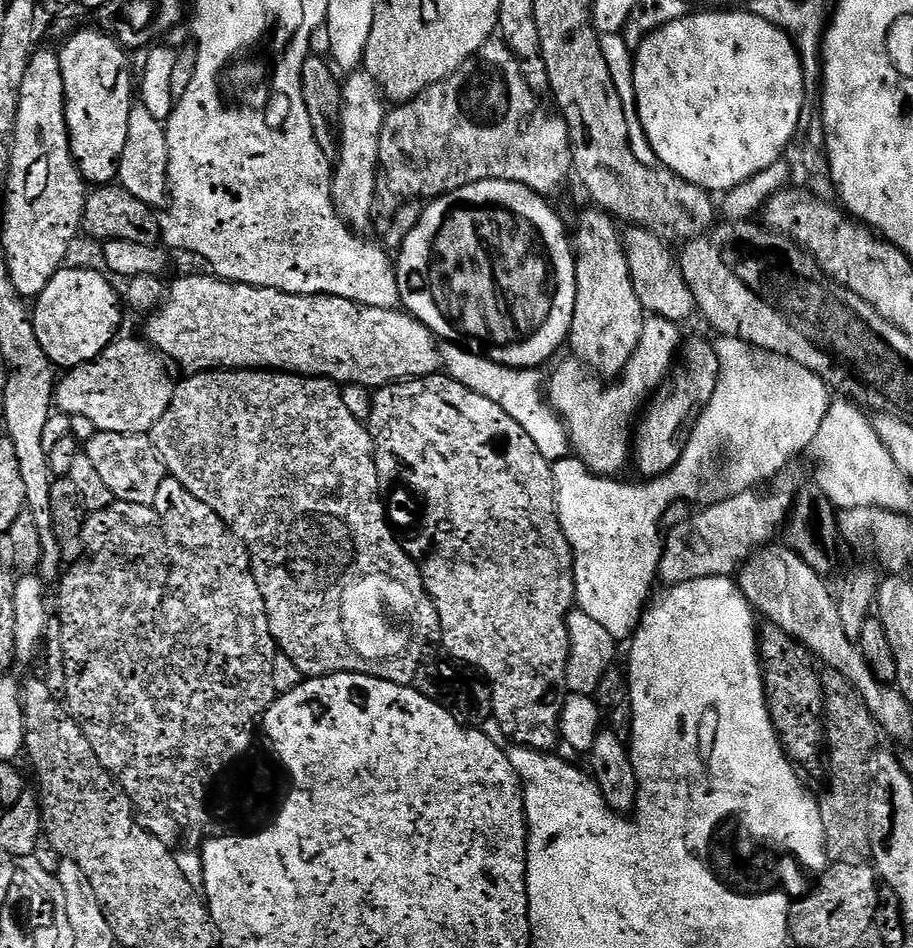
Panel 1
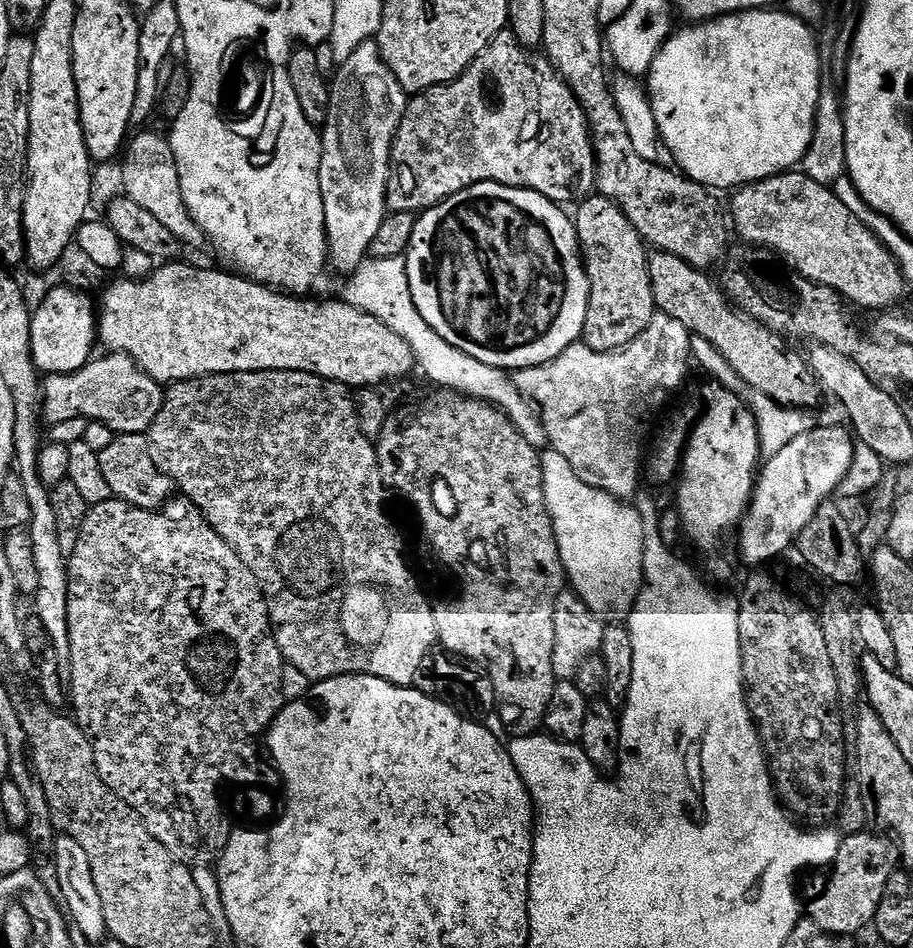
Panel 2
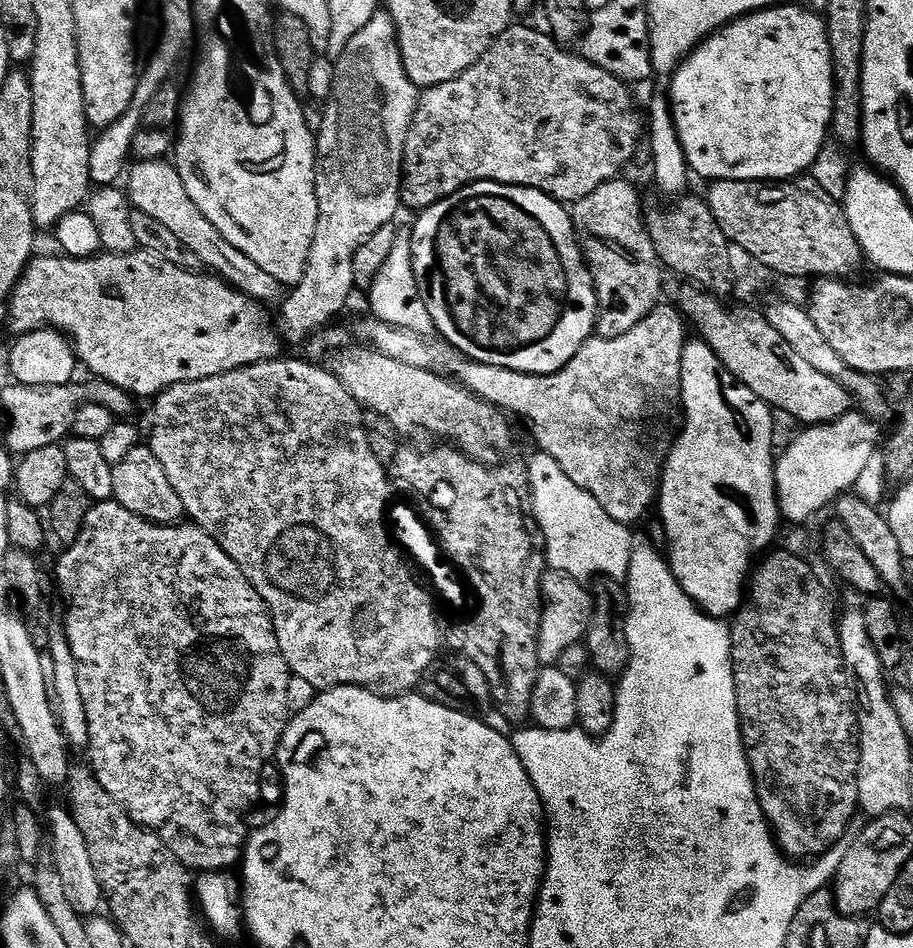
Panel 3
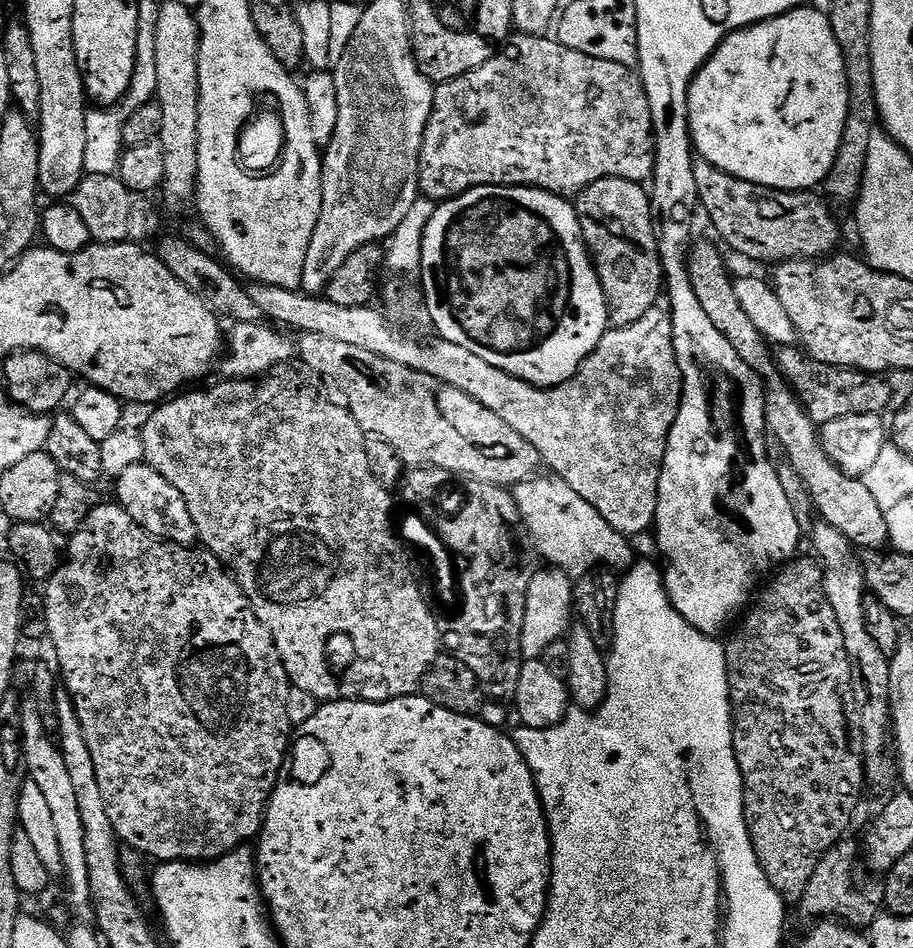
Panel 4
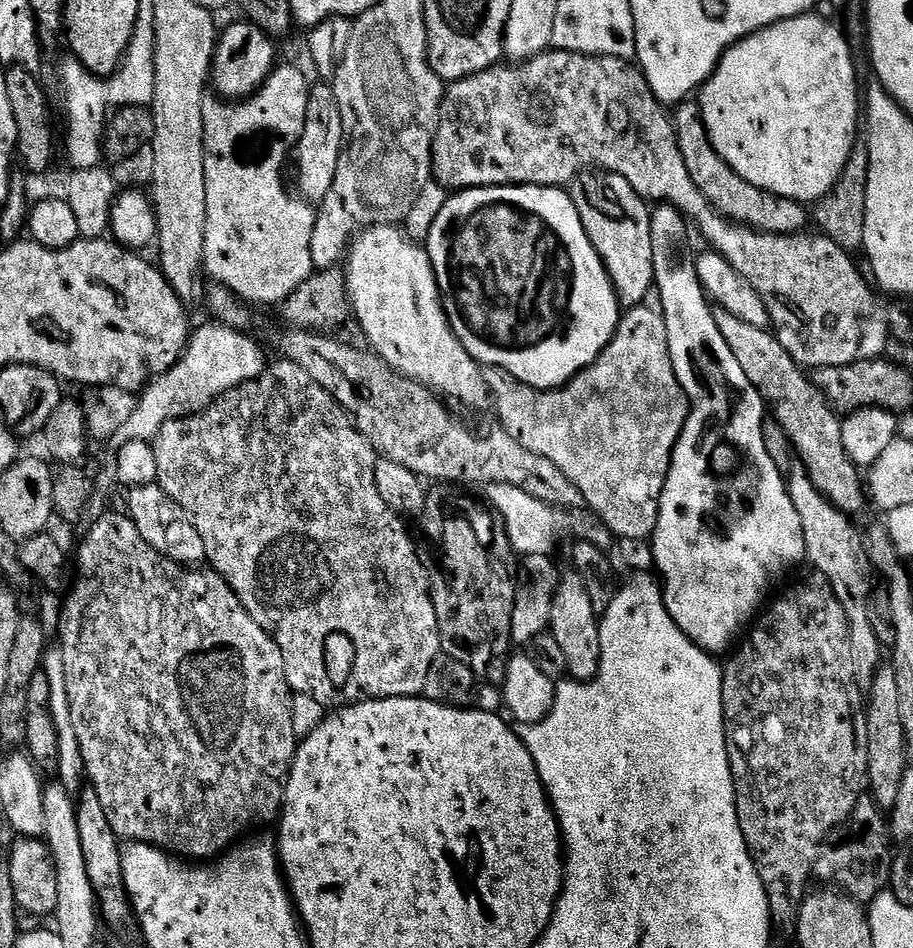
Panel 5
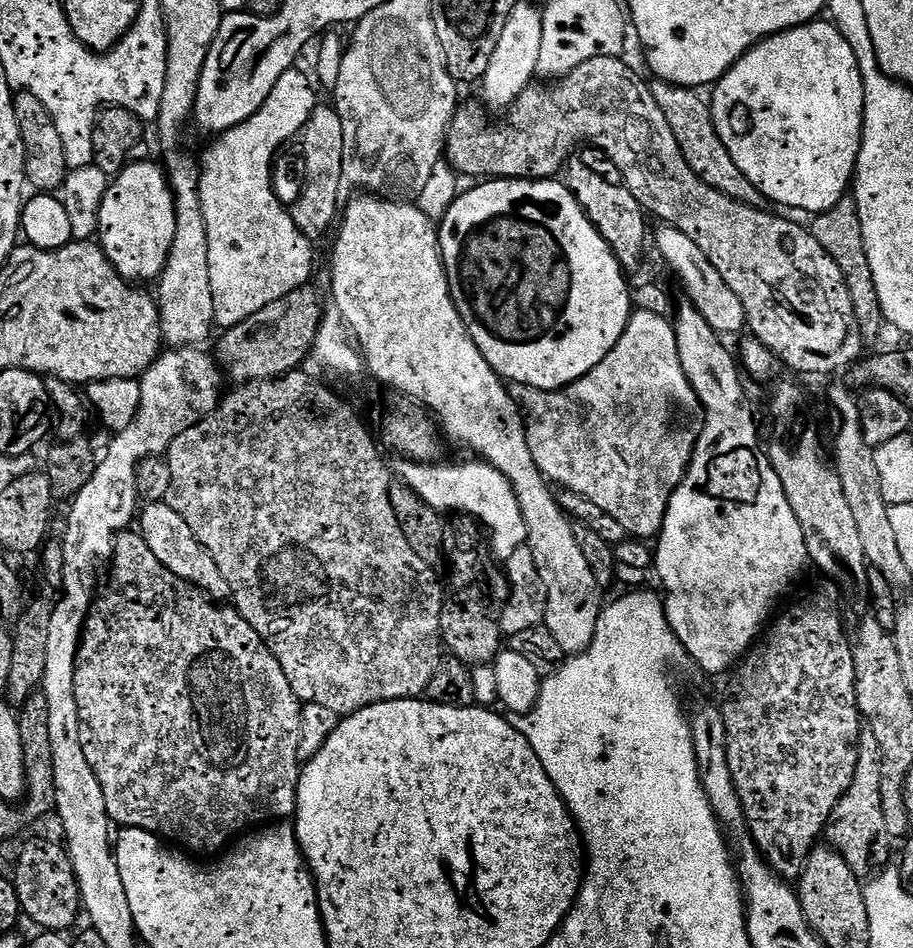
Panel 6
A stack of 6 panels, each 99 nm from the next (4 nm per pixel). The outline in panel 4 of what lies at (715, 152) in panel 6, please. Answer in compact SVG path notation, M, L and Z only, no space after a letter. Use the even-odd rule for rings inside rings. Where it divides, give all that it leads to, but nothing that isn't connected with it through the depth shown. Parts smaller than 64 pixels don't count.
M703 162L696 165L694 182L698 182L699 207L708 215L713 230L734 251L752 260L818 260L837 251L840 228L828 213L829 205L815 191L783 192L767 188L734 178Z

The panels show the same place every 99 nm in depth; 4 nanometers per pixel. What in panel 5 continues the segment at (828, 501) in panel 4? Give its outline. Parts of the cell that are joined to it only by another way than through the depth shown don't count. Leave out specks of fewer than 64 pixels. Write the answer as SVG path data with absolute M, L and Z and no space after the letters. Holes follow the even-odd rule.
M717 307L714 311L714 322L718 322L718 330L722 333L722 338L726 338L726 346L734 353L734 359L737 360L738 366L742 366L746 378L758 390L758 394L764 399L765 405L770 409L770 416L776 419L778 427L784 431L786 439L792 443L792 448L796 451L795 459L804 467L810 482L818 486L818 490L823 496L832 503L840 512L845 512L848 517L856 518L866 504L866 484L862 479L861 469L846 454L842 446L842 420L838 415L832 403L814 386L811 375L801 365L796 363L790 354L786 354L786 346L778 342L775 331L768 328L759 328L750 326L750 322L742 322L742 318L734 318L725 308Z

